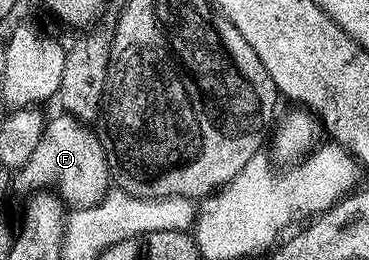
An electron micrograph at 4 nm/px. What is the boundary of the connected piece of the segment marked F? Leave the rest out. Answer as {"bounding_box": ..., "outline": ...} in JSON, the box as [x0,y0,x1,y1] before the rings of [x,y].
{"bounding_box":[19,116,110,209],"outline":[[[59,116],[43,126],[38,145],[19,170],[19,184],[21,181],[28,191],[55,191],[65,206],[72,209],[97,205],[110,192],[110,170],[100,138],[78,118]]]}

